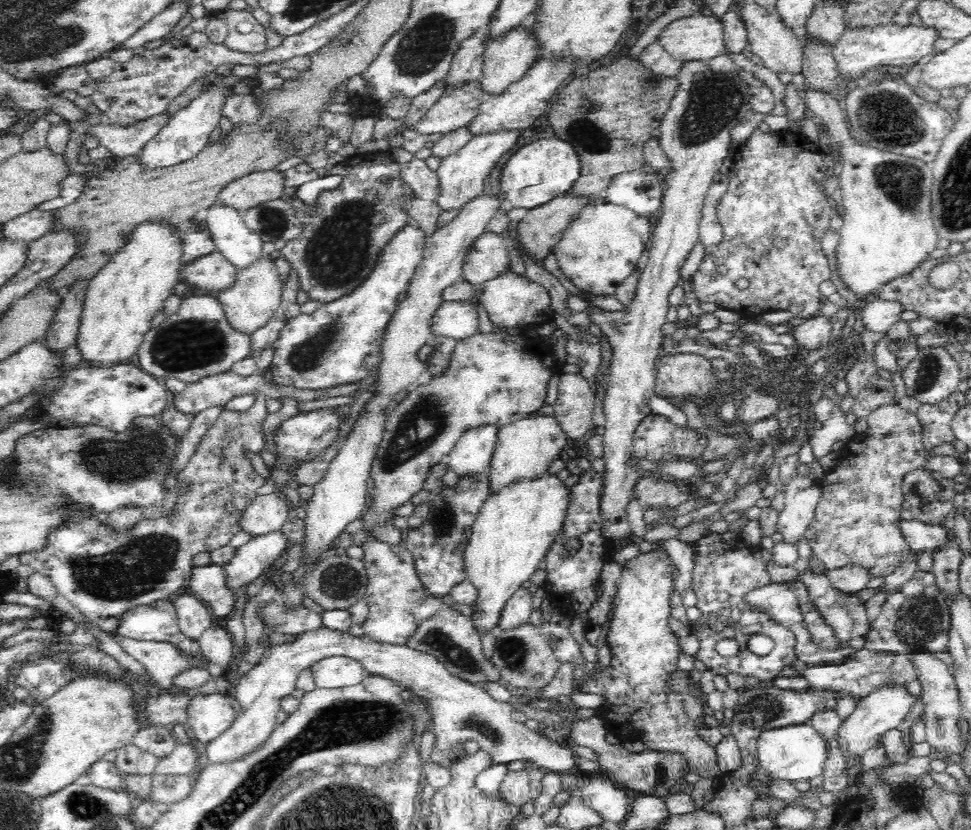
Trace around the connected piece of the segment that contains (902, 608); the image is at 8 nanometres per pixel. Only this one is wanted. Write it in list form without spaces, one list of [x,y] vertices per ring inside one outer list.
[[[918,569],[895,594],[886,597],[882,611],[870,627],[864,647],[868,650],[905,655],[919,650],[933,653],[947,651],[951,616],[948,599],[939,588],[934,573]]]

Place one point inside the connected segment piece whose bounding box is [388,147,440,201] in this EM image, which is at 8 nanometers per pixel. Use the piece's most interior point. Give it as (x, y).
(425, 183)

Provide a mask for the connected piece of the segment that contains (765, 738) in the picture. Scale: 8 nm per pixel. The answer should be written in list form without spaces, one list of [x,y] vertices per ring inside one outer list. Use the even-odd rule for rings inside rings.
[[[810,723],[768,729],[759,737],[757,760],[770,779],[793,783],[800,782],[800,780],[809,781],[814,776],[822,774],[826,757],[826,745]]]

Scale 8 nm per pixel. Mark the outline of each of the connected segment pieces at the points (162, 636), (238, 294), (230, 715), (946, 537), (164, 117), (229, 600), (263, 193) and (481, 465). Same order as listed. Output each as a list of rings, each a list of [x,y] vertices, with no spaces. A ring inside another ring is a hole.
[[[160,598],[152,604],[136,606],[136,608],[122,611],[119,619],[117,619],[116,628],[110,632],[115,639],[121,636],[121,638],[131,638],[132,640],[170,642],[178,649],[178,652],[181,652],[182,656],[187,656],[196,668],[204,668],[208,664],[209,658],[204,656],[201,641],[186,637],[179,629],[176,623],[175,607],[171,599]]]
[[[262,255],[262,258],[258,258],[240,269],[236,282],[228,290],[220,292],[217,298],[224,305],[226,317],[232,323],[232,327],[253,333],[270,319],[271,314],[279,307],[282,290],[282,278],[280,278],[278,266],[270,256]]]
[[[198,694],[192,698],[188,713],[187,724],[192,728],[194,736],[200,744],[206,746],[222,734],[225,734],[234,720],[237,713],[232,708],[232,697],[229,694]]]
[[[902,520],[899,523],[904,539],[913,551],[934,556],[951,544],[951,524],[925,524],[921,520]]]
[[[163,114],[138,121],[132,126],[96,125],[86,127],[85,134],[98,138],[99,144],[106,146],[113,157],[139,154],[143,146],[171,120],[171,115]]]
[[[222,565],[194,567],[187,582],[188,589],[210,604],[213,616],[230,618],[236,614],[236,591],[228,584],[228,575]]]
[[[276,168],[252,171],[228,184],[220,192],[218,201],[242,212],[258,203],[281,198],[284,188],[284,171]]]
[[[480,423],[480,426],[466,429],[459,436],[446,460],[460,478],[480,474],[490,466],[499,427],[496,423]]]

